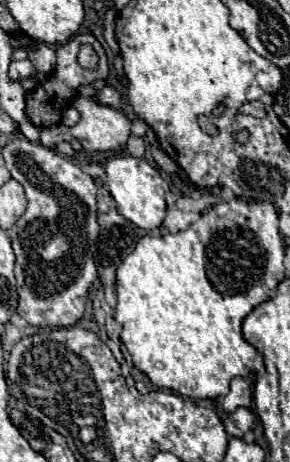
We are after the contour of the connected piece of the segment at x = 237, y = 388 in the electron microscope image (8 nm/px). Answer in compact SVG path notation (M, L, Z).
M233 378L231 380L231 392L223 400L225 412L235 412L241 406L249 408L251 406L251 396L253 396L251 384L245 378Z

